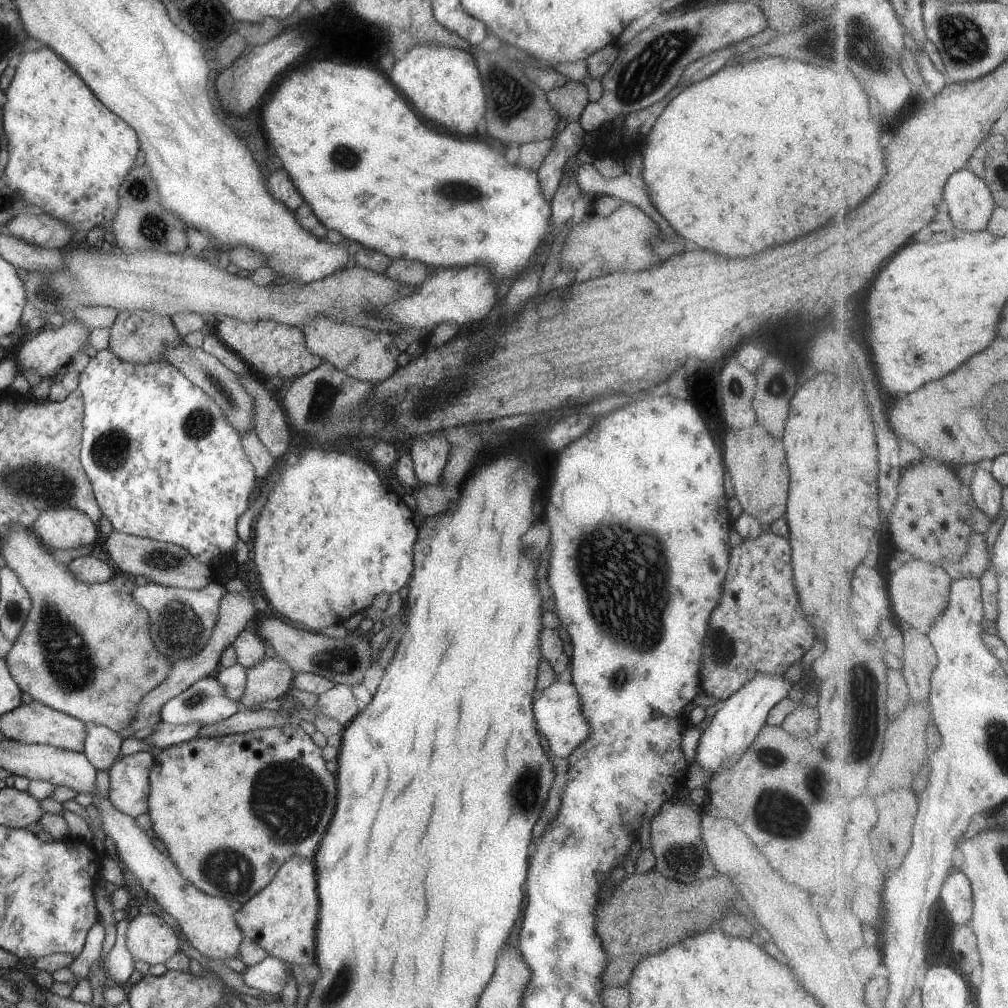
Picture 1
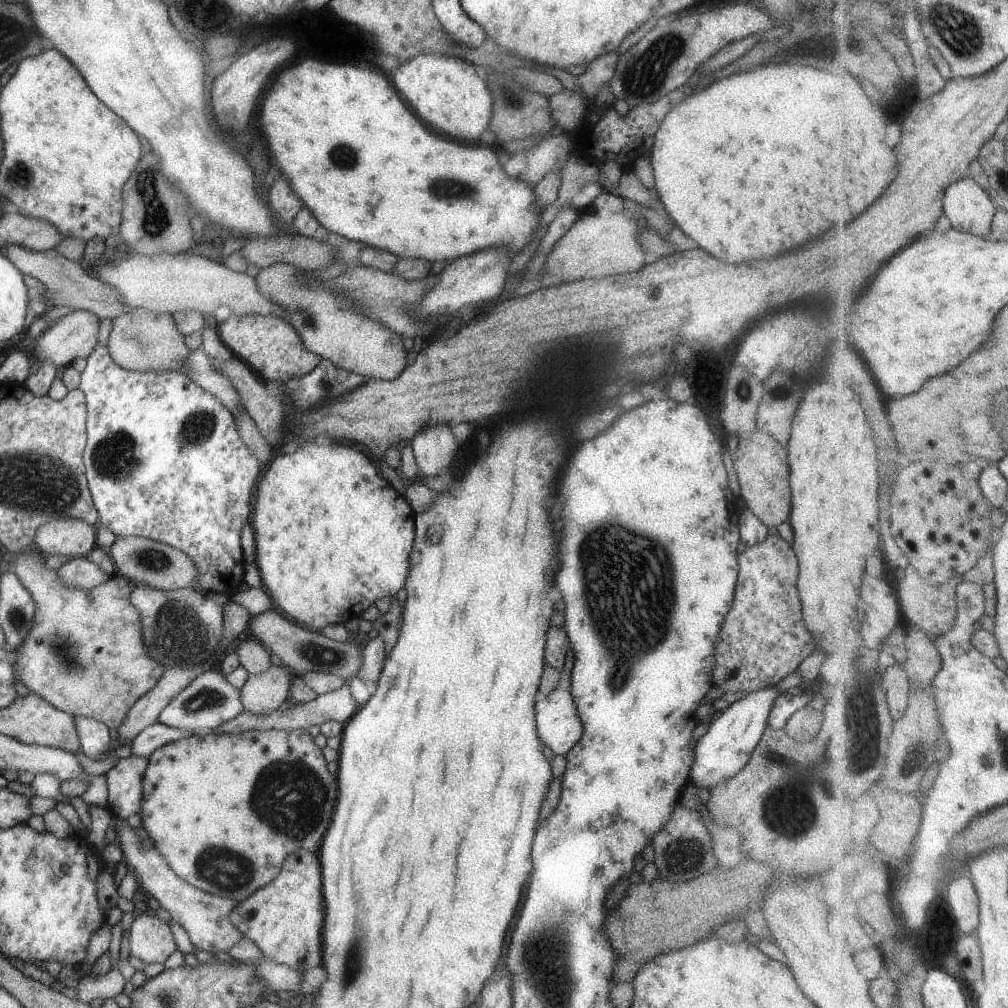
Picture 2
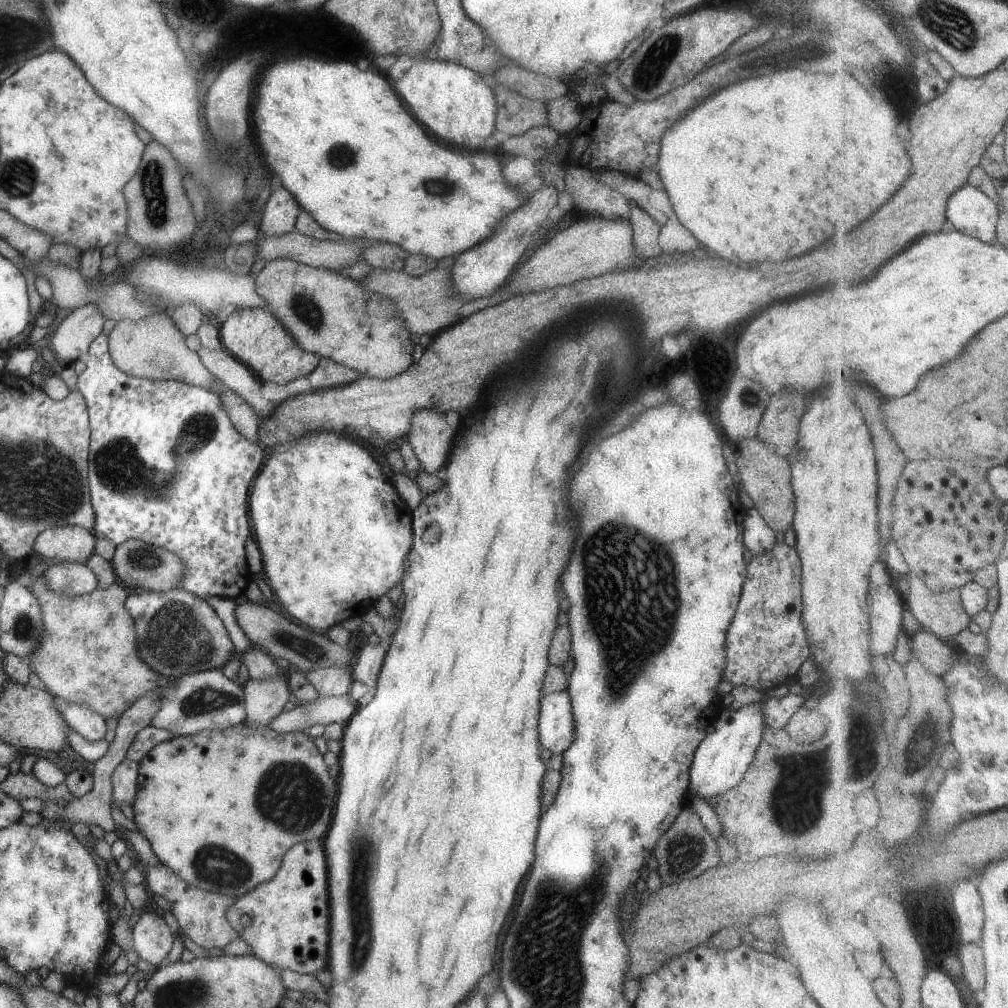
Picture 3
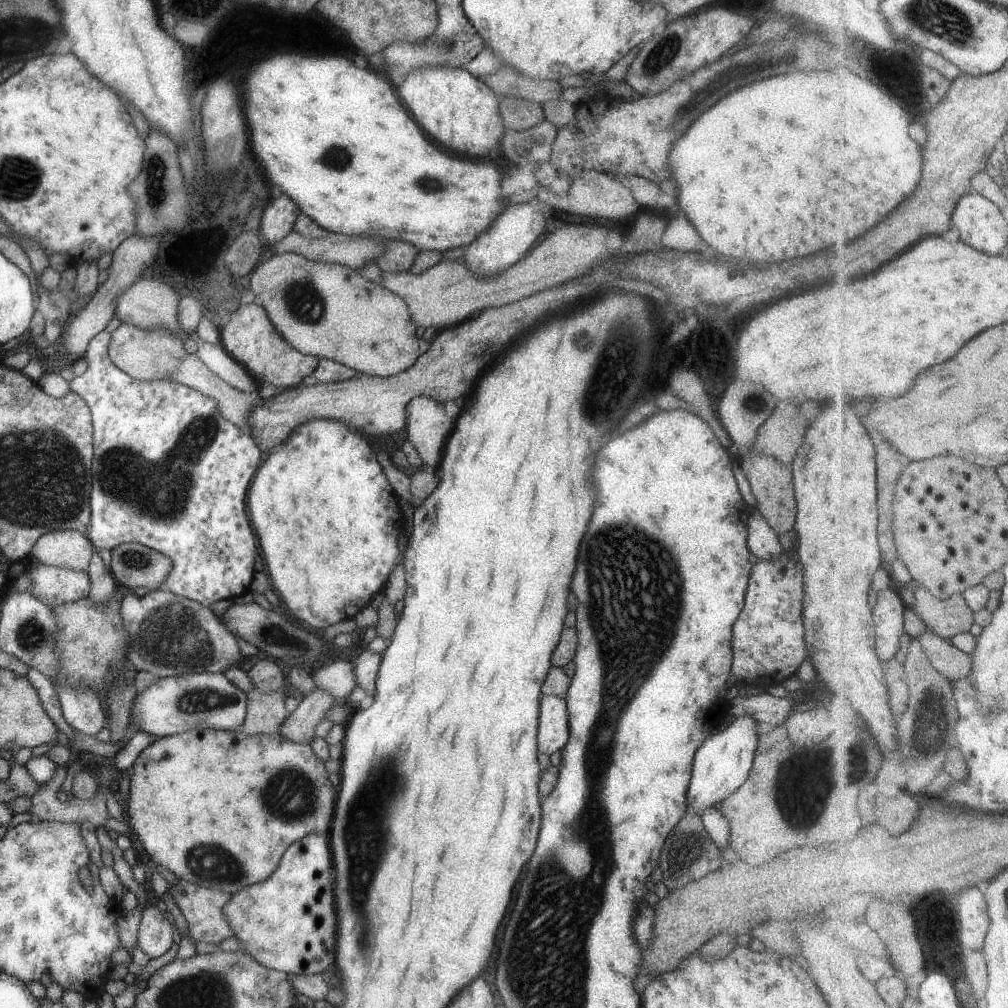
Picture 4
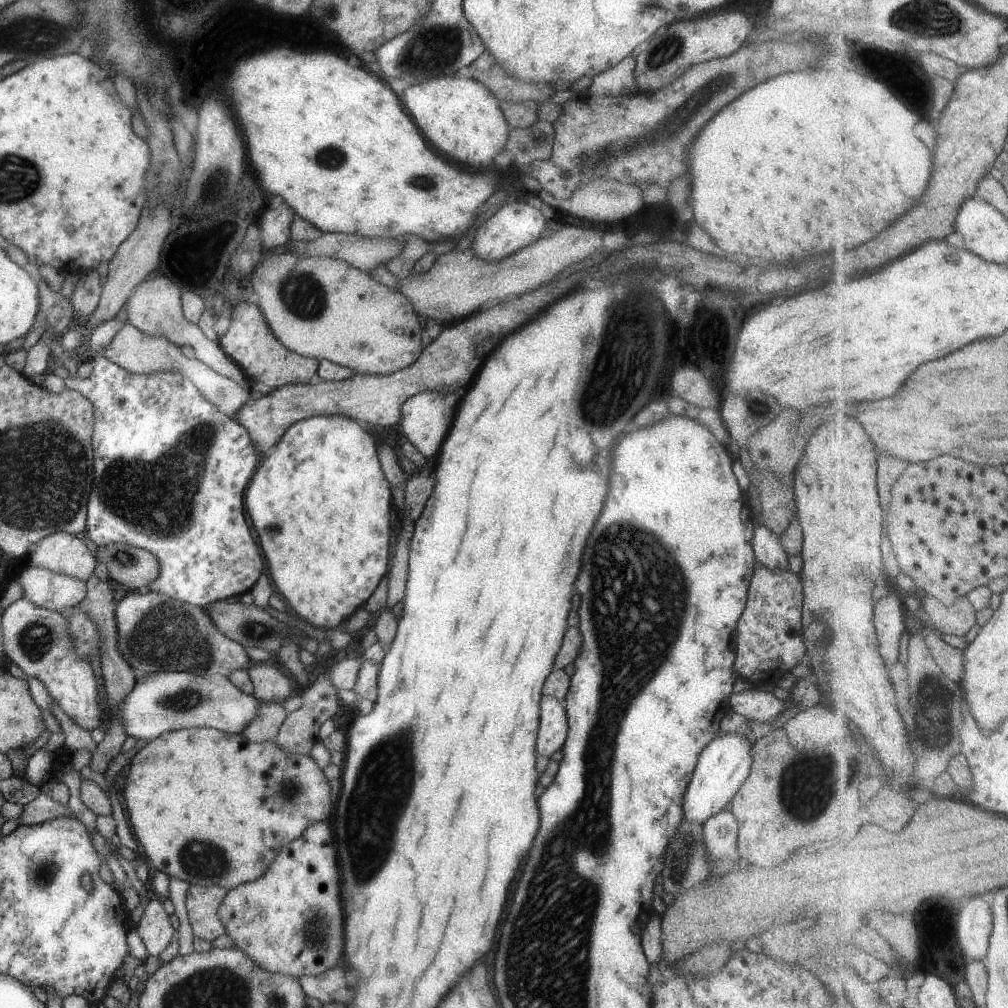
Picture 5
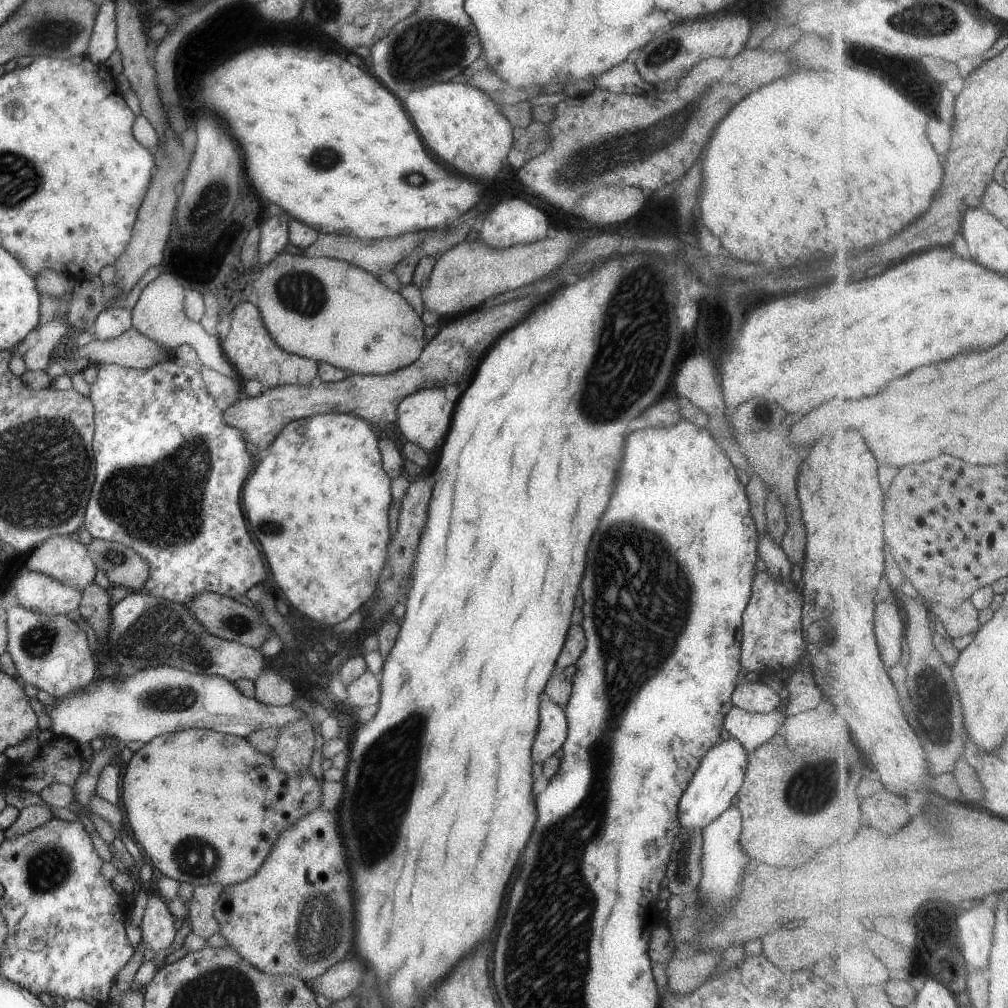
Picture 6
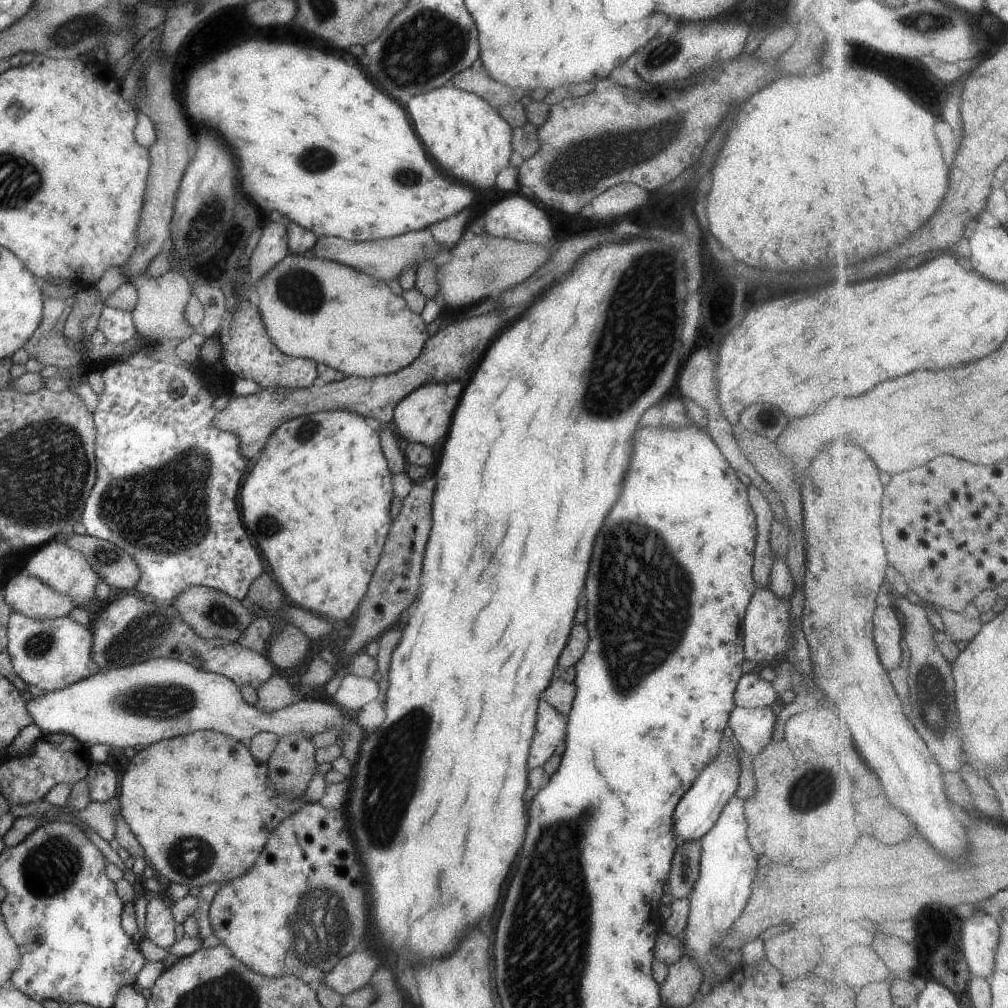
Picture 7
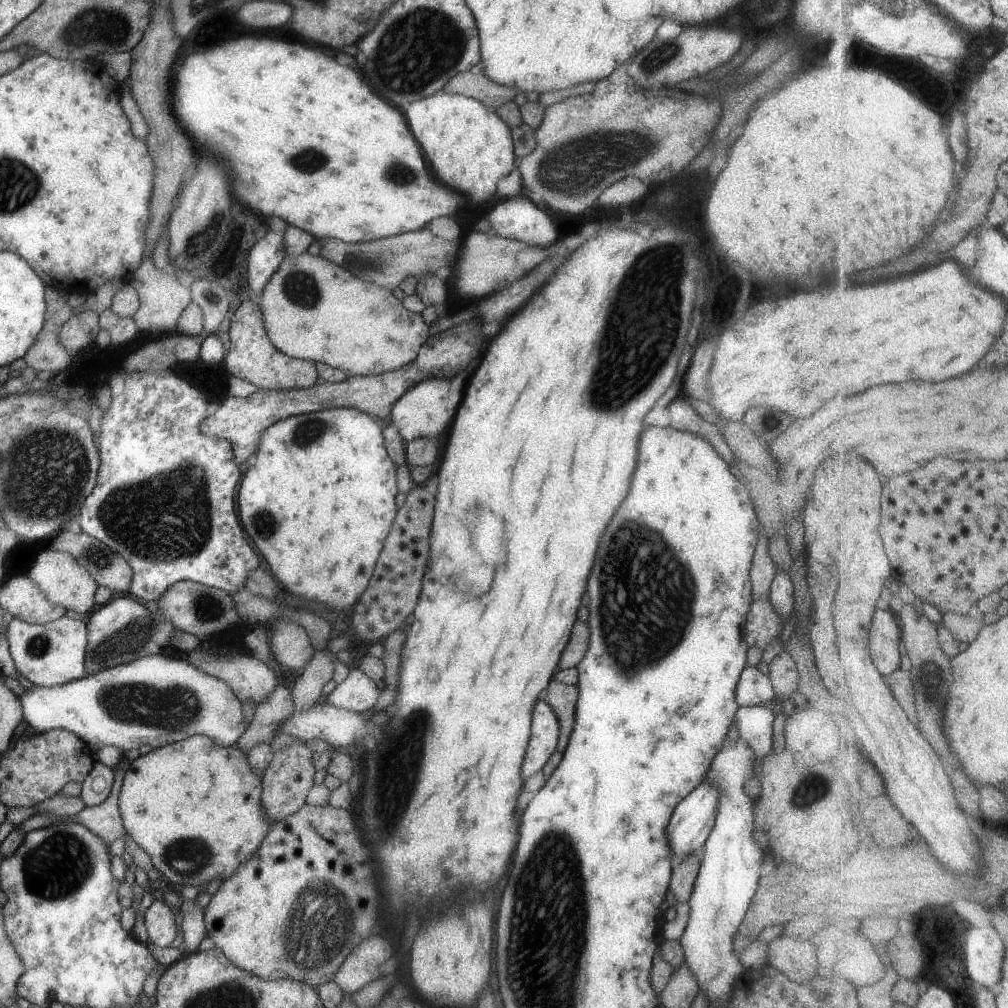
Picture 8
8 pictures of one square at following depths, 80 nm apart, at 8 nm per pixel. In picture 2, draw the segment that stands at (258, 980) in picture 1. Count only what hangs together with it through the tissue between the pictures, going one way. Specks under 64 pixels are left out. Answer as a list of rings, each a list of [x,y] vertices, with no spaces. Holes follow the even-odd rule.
[[[263,957],[260,958],[256,966],[256,977],[275,992],[278,990],[297,992],[302,981],[300,973],[287,965],[275,964]]]

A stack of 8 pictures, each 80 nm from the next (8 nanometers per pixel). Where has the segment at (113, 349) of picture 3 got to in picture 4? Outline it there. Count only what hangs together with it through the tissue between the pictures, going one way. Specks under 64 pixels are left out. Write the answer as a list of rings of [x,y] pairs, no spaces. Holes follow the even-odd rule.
[[[119,323],[117,328],[110,332],[108,355],[110,361],[131,378],[140,381],[169,379],[199,391],[203,396],[213,399],[217,403],[219,414],[227,422],[249,433],[250,427],[246,418],[250,408],[259,398],[258,391],[250,393],[237,390],[207,369],[195,353],[188,353],[183,348],[182,340],[165,329],[155,328],[143,331],[133,325]]]

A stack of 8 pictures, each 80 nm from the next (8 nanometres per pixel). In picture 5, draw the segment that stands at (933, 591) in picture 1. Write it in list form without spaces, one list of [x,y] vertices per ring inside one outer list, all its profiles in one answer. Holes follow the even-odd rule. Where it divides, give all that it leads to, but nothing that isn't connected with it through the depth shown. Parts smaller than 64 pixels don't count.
[[[919,593],[919,598],[922,602],[924,623],[941,635],[964,637],[978,624],[977,610],[967,597],[958,598],[950,607],[931,595]]]

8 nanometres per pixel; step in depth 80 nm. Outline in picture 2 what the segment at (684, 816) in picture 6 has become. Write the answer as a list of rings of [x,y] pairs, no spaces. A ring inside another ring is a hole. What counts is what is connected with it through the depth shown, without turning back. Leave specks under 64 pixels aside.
[[[775,685],[751,691],[740,700],[718,712],[709,722],[708,730],[694,746],[693,762],[690,766],[689,780],[697,790],[711,790],[712,786],[721,785],[735,776],[748,763],[751,751],[759,742],[766,725],[774,698],[779,695]]]

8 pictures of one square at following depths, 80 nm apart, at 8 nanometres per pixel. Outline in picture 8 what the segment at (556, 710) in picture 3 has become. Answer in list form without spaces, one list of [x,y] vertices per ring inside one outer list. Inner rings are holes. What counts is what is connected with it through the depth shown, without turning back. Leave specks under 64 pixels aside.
[[[539,701],[533,710],[531,722],[531,742],[527,742],[527,750],[521,762],[521,778],[529,778],[547,762],[556,749],[558,739],[558,720],[546,701]]]

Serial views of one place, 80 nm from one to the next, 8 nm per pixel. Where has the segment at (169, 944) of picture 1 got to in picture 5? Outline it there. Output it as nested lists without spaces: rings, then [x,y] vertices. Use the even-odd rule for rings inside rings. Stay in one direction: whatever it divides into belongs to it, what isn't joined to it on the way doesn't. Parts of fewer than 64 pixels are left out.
[[[148,900],[143,914],[134,926],[148,955],[158,955],[172,939],[175,923],[159,900]]]

